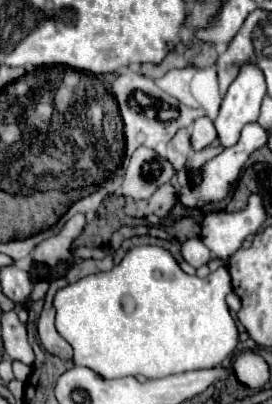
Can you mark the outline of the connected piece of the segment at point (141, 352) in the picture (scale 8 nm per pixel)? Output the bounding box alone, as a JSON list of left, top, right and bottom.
[54,245,238,379]

